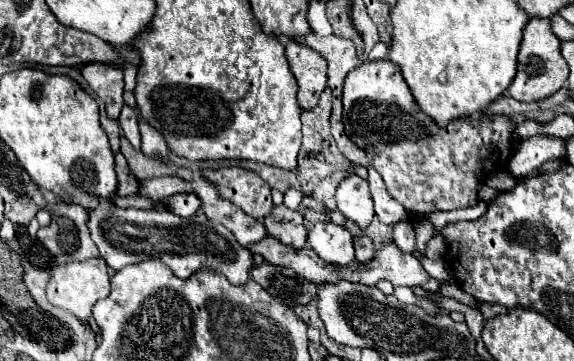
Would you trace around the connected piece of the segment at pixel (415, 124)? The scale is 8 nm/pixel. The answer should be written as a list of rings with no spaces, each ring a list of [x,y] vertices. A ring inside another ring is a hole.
[[[386,58],[364,62],[348,72],[342,88],[342,104],[342,122],[346,136],[372,156],[372,164],[382,174],[390,196],[416,218],[432,212],[474,206],[478,202],[478,184],[492,170],[496,156],[502,152],[502,168],[506,168],[506,160],[510,158],[512,148],[518,142],[516,122],[508,116],[462,116],[450,120],[450,124],[446,126],[438,126],[430,116],[420,110],[408,84],[404,84],[400,70]]]

